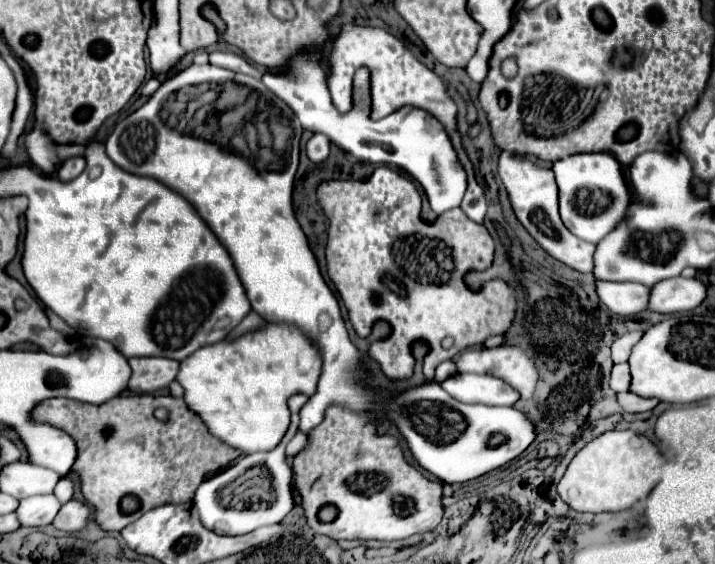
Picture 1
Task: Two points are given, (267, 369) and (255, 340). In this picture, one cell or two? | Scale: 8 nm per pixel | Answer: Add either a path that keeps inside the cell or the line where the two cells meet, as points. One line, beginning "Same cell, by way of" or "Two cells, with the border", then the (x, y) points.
Same cell, by way of (257, 356)

